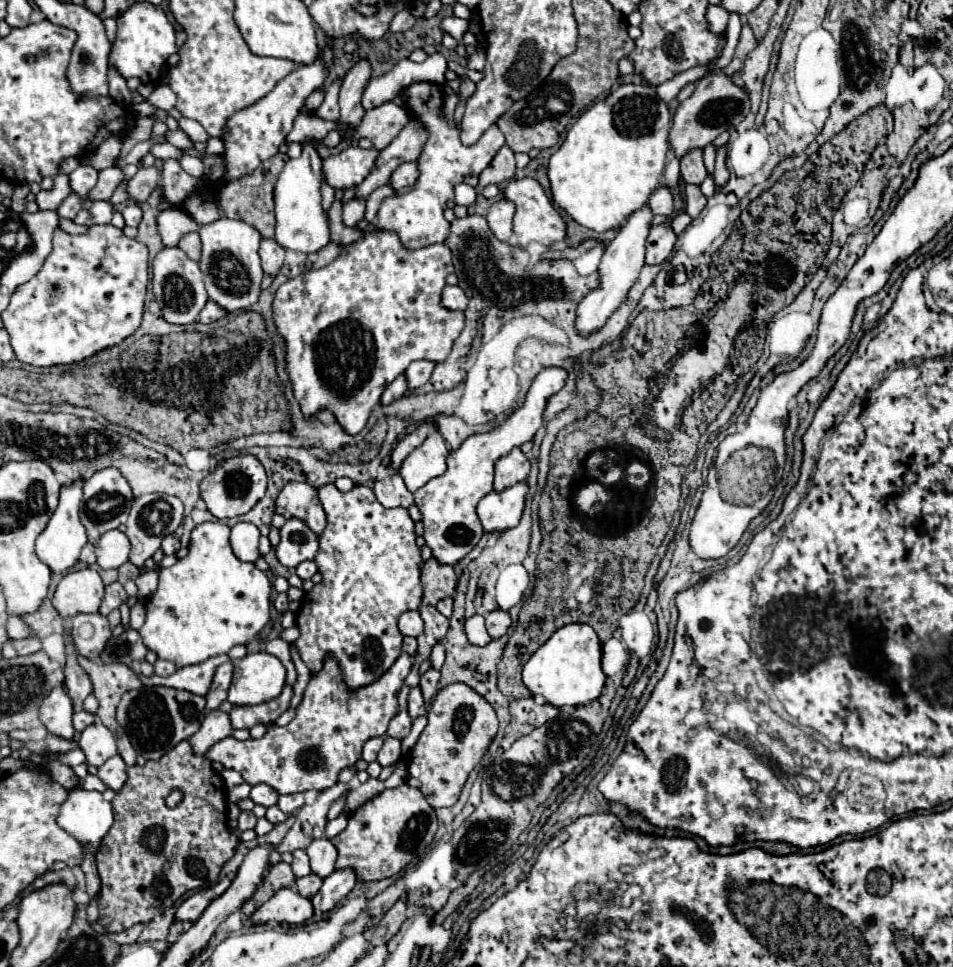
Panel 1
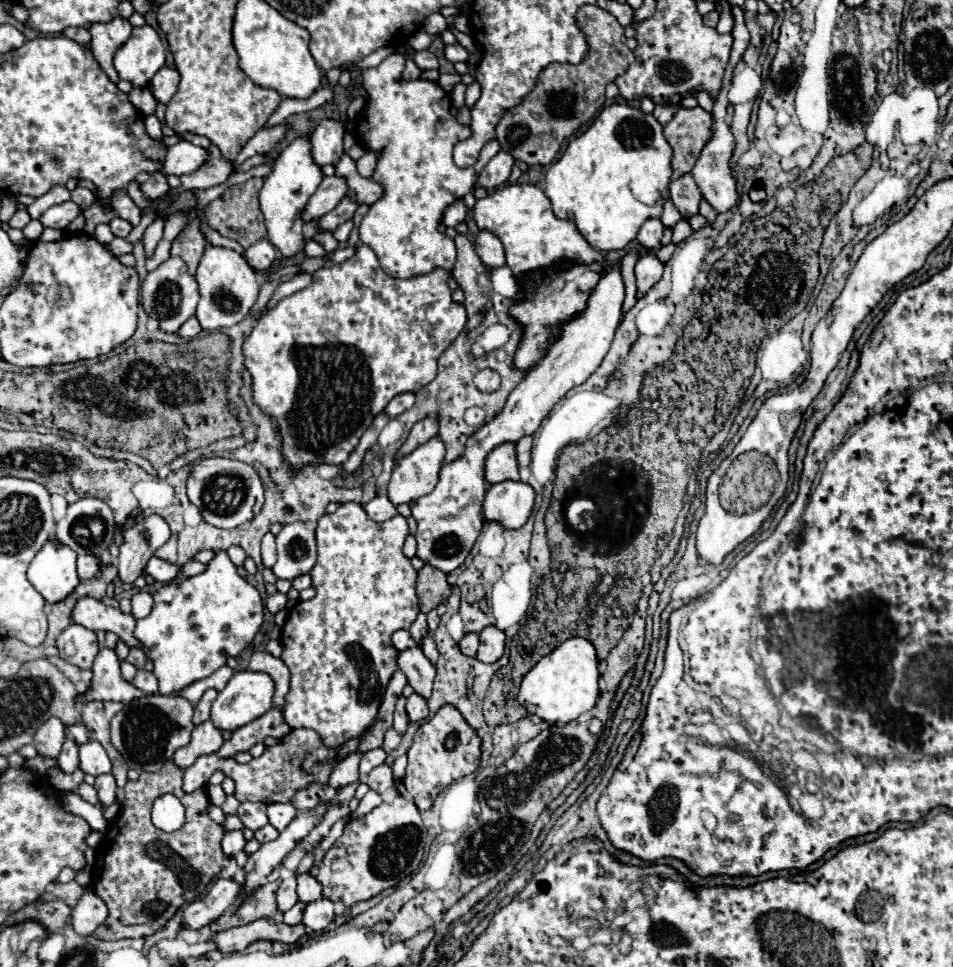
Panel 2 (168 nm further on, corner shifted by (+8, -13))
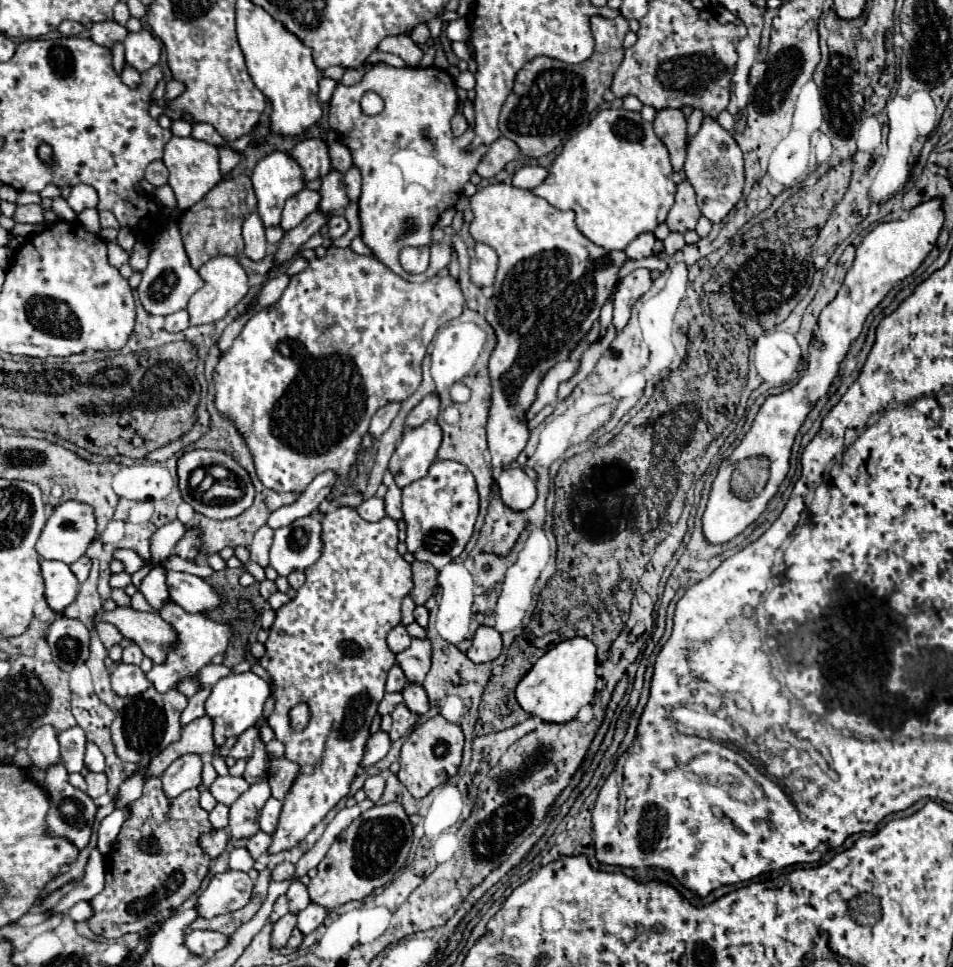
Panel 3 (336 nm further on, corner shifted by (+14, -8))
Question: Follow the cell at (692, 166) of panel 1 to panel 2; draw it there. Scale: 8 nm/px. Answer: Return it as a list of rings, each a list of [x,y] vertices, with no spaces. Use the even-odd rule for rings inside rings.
[[[691,174],[681,176],[679,180],[673,180],[669,186],[669,194],[671,194],[673,204],[677,206],[677,210],[681,210],[685,214],[685,218],[689,218],[691,214],[695,214],[699,210],[701,192]]]

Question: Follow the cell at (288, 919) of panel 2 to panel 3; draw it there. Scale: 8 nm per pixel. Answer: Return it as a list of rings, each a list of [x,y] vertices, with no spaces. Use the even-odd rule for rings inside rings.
[[[287,913],[285,917],[281,917],[281,919],[273,925],[273,933],[271,933],[271,947],[273,947],[273,949],[283,949],[283,947],[287,945],[289,935],[291,935],[295,923],[297,923],[297,917],[291,915],[291,913]]]

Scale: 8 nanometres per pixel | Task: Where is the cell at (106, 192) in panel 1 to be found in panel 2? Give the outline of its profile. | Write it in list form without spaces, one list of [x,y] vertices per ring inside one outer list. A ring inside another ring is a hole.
[[[69,200],[69,202],[63,202],[63,204],[57,204],[53,208],[49,208],[43,216],[41,216],[41,224],[47,226],[47,228],[57,228],[57,230],[65,230],[75,216],[81,214],[81,208]]]

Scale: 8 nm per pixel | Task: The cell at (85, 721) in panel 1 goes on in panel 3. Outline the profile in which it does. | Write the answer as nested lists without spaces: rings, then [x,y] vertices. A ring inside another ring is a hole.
[[[61,763],[49,767],[49,771],[47,771],[47,779],[43,783],[43,789],[49,795],[51,807],[49,807],[47,817],[45,817],[45,835],[49,835],[49,837],[65,837],[79,851],[83,851],[89,845],[89,839],[91,839],[91,825],[95,821],[97,807],[95,807],[93,799],[87,793],[83,793],[81,789],[73,787],[67,777],[69,777],[69,773],[65,771],[65,767]]]

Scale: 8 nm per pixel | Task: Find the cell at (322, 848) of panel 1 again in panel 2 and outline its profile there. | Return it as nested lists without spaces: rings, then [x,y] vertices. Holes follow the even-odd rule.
[[[309,872],[297,874],[297,894],[299,894],[301,902],[309,904],[309,902],[315,902],[315,900],[319,900],[323,896],[323,886]]]

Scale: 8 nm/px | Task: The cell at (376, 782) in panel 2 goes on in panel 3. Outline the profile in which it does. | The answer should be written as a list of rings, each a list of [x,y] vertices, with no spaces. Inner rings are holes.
[[[383,775],[367,777],[367,781],[365,781],[365,785],[363,785],[363,791],[367,793],[367,797],[369,797],[373,803],[377,803],[377,801],[381,799],[383,789],[385,789],[385,779],[383,779]]]

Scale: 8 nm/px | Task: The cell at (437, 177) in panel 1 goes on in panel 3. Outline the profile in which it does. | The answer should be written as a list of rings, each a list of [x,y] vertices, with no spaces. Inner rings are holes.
[[[385,63],[373,65],[371,71],[365,73],[363,81],[347,87],[343,83],[337,85],[331,109],[329,109],[329,125],[337,133],[337,139],[351,151],[353,165],[359,169],[363,177],[363,189],[359,197],[359,219],[361,219],[361,237],[371,247],[375,257],[385,263],[393,273],[401,275],[405,281],[425,281],[437,275],[441,269],[449,267],[451,251],[447,243],[431,245],[431,229],[439,221],[439,215],[459,201],[463,193],[463,185],[469,181],[477,163],[481,161],[487,147],[477,147],[475,151],[467,151],[475,133],[469,129],[463,137],[453,137],[449,121],[457,111],[457,91],[455,79],[449,71],[441,67],[403,67],[395,69]],[[365,91],[377,91],[385,101],[385,109],[379,115],[365,115],[359,107],[359,101]],[[399,149],[413,149],[419,155],[431,155],[439,161],[437,179],[429,183],[413,183],[413,187],[405,187],[401,179],[401,171],[389,161],[391,155]],[[405,221],[417,221],[417,231],[401,237]],[[403,247],[431,247],[431,263],[429,269],[421,275],[411,275],[403,271],[399,265],[399,253]]]

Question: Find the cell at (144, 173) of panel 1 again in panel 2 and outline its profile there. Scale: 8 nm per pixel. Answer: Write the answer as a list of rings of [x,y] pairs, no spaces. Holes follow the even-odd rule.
[[[153,172],[151,178],[147,182],[143,182],[139,188],[141,188],[141,192],[143,192],[143,196],[147,200],[157,200],[157,198],[161,198],[161,196],[165,196],[169,192],[167,180],[165,180],[165,176],[161,172]]]

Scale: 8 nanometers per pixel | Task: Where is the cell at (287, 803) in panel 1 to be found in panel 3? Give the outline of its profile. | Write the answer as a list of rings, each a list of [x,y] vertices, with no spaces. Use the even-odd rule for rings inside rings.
[[[267,799],[265,807],[261,809],[261,817],[259,817],[259,825],[261,825],[261,831],[273,835],[275,833],[275,827],[277,827],[277,821],[279,821],[279,813],[281,813],[281,801],[277,799]]]

